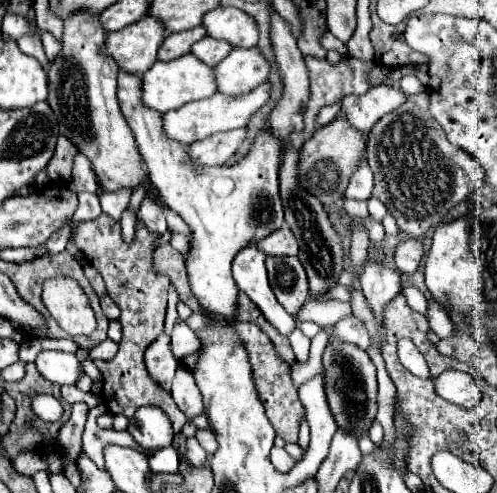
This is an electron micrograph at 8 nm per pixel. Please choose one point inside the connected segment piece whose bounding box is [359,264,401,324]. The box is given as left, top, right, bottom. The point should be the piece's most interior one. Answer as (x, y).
(380, 284)

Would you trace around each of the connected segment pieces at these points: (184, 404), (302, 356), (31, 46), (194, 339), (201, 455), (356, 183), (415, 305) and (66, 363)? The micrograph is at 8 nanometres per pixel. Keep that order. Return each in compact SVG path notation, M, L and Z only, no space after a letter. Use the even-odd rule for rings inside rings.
M183 366L177 368L177 374L175 374L173 386L171 386L171 394L173 394L177 408L187 416L189 422L205 412L197 382L195 382L193 374L189 370L185 370Z
M297 328L295 332L291 332L289 342L291 342L291 348L293 348L293 352L295 352L297 362L307 362L307 360L309 360L309 344L311 344L311 340L305 338L303 332Z
M23 36L23 38L17 40L17 46L19 46L19 50L23 50L25 54L39 58L41 66L47 66L47 56L45 56L45 52L43 52L43 46L41 46L41 40L39 40L39 38Z
M179 322L179 324L175 326L175 330L173 330L171 346L173 346L175 358L181 360L183 356L197 352L199 346L201 346L201 340L199 340L199 336L197 336L185 322Z
M189 438L187 440L187 458L197 468L205 466L205 462L207 462L207 452L199 446L199 442L195 438Z
M363 160L359 170L353 172L353 176L349 180L349 186L345 190L345 198L369 200L371 198L371 190L373 190L373 174L371 174L367 162Z
M409 286L403 290L403 294L405 294L405 298L407 298L407 302L409 302L409 306L411 306L413 310L425 314L425 310L427 310L427 300L425 300L425 296L423 296L417 288Z
M43 350L37 360L37 370L55 384L75 384L79 378L79 364L73 354Z

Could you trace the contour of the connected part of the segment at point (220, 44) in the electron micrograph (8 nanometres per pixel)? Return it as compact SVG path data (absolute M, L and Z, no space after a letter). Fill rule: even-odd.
M207 36L203 40L199 40L199 42L195 42L193 48L191 48L191 52L201 62L205 62L205 64L209 64L213 68L229 54L229 50L233 50L233 46L229 42L223 42L223 40L217 40L217 38L207 38Z

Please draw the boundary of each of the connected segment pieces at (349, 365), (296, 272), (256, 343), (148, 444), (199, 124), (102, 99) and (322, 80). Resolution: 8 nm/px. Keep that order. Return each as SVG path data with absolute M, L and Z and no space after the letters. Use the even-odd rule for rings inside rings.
M325 326L329 344L323 352L323 376L325 376L325 394L329 410L337 422L337 428L349 430L359 440L367 432L377 414L377 378L375 366L369 354L355 344L337 342L333 336L333 326Z
M297 256L267 258L265 264L269 272L269 284L273 294L277 296L277 302L291 316L297 316L301 306L309 298L309 282L299 258Z
M235 322L233 324L235 332L239 334L239 340L243 342L247 354L249 354L249 362L253 368L253 382L255 382L255 390L267 410L267 418L273 424L275 432L285 440L285 442L297 442L297 432L299 432L299 420L303 416L303 404L297 398L297 388L291 382L289 376L289 364L283 362L275 350L271 340L267 338L267 334L263 334L255 324L251 322Z
M155 406L139 408L129 422L127 432L143 450L159 450L171 446L173 442L171 422L167 420L167 414L163 414L163 410Z
M263 82L255 90L251 90L247 94L241 94L241 96L235 96L235 98L227 98L225 94L215 94L215 96L205 98L205 100L189 102L187 106L181 106L179 110L171 110L171 112L163 114L165 134L169 138L179 140L179 142L183 142L183 144L189 146L191 142L203 140L203 138L207 138L211 134L217 134L217 132L245 128L249 124L251 116L269 102L269 94L271 94L271 84Z
M71 14L65 22L63 50L49 68L47 102L59 120L59 132L65 134L81 154L85 154L101 186L113 192L121 186L135 188L145 178L141 156L131 128L127 126L117 104L115 60L103 54L107 32L99 26L99 14Z
M305 58L305 62L307 62L307 68L311 72L311 100L309 100L307 110L303 114L303 118L305 118L305 130L301 134L291 134L291 144L295 148L301 148L303 142L307 138L311 138L313 132L319 128L317 122L315 122L315 116L319 114L319 110L323 106L329 106L329 104L333 104L335 100L339 100L339 98L343 98L347 94L365 94L369 90L367 72L375 64L375 62L355 60L355 58L345 58L345 60L339 60L337 64L329 64L327 60L317 60L317 58Z

